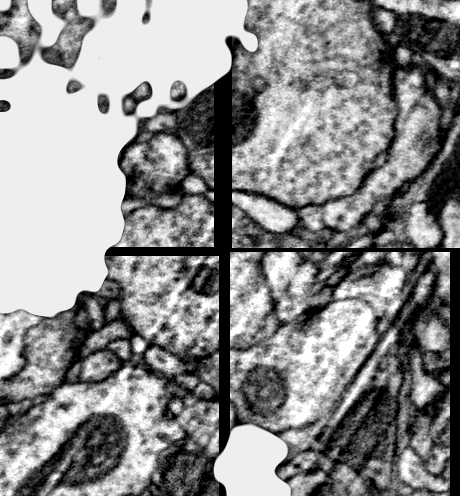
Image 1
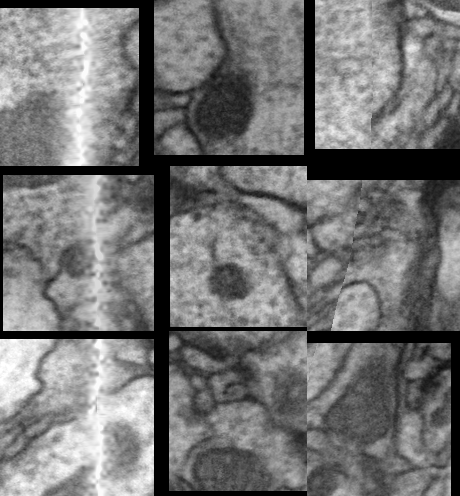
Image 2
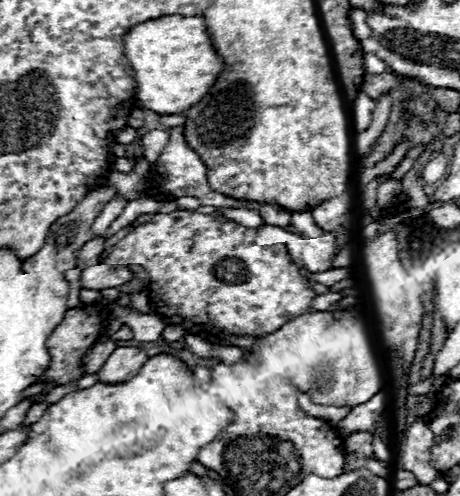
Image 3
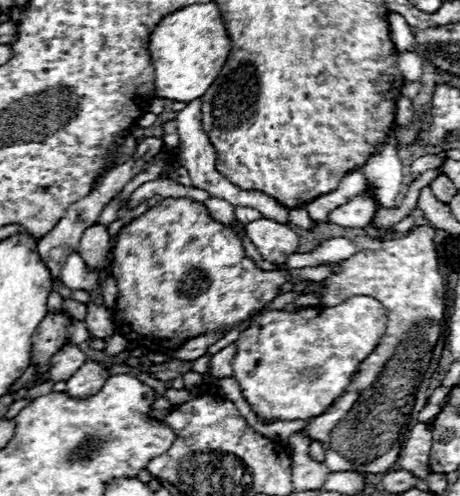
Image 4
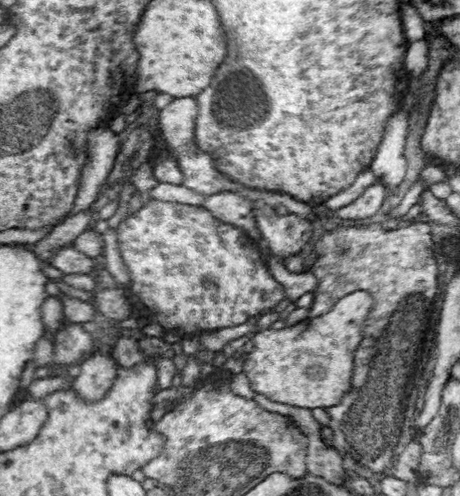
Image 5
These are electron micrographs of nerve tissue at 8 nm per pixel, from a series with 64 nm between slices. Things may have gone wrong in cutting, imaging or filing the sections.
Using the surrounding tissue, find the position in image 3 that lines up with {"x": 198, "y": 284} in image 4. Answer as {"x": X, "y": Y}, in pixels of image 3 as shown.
{"x": 232, "y": 274}

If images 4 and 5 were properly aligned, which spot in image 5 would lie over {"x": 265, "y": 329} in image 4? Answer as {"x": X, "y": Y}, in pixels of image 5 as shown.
{"x": 269, "y": 338}

